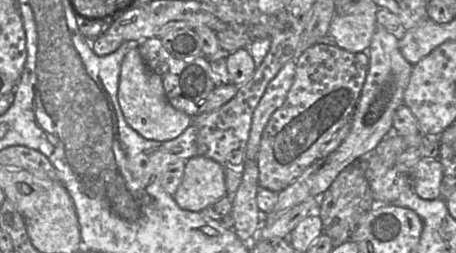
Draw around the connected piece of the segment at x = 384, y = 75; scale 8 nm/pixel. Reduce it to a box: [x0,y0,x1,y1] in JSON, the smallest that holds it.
[274,22,413,216]

